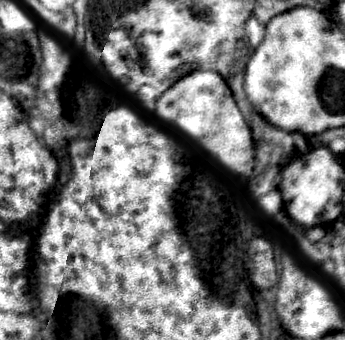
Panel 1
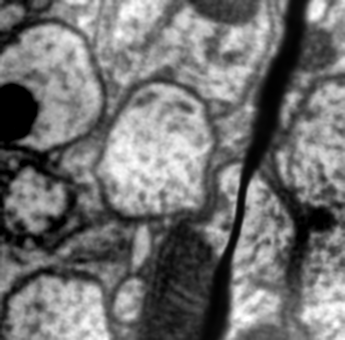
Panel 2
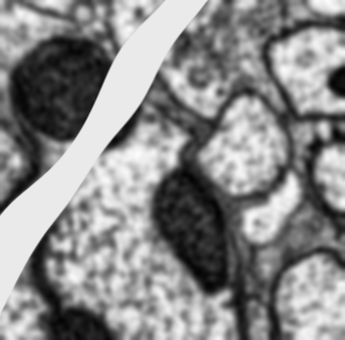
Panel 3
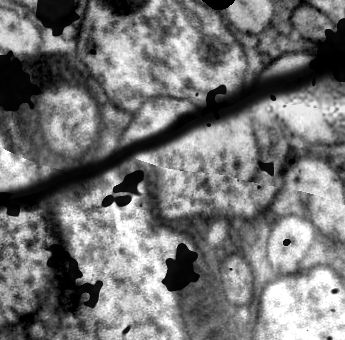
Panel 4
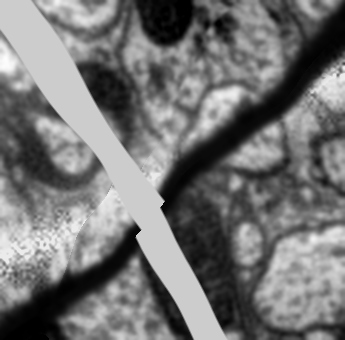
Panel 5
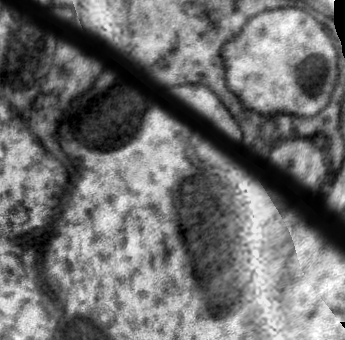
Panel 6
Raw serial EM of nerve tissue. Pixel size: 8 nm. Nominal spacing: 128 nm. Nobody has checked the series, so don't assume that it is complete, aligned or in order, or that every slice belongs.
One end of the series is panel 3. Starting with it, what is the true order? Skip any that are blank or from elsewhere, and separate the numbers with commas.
3, 6, 1, 2, 5, 4

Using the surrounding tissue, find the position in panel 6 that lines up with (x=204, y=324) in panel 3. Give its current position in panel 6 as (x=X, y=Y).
(x=214, y=331)

